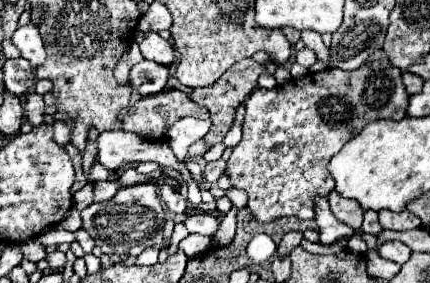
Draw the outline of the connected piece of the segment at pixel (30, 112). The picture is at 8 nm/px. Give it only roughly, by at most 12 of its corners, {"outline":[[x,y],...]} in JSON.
{"outline":[[27,94],[25,120],[33,126],[43,122],[43,96]]}

